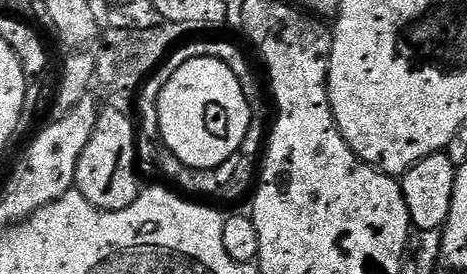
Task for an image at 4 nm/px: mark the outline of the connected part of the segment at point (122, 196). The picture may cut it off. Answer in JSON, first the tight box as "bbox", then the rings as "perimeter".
{"bbox":[74,109,141,210],"perimeter":[[[100,109],[93,136],[89,136],[89,144],[85,144],[81,160],[77,160],[74,189],[98,210],[124,210],[141,193],[135,166],[137,167],[137,145],[135,146],[134,124],[119,110]]]}

